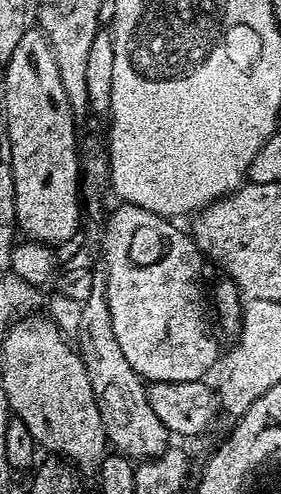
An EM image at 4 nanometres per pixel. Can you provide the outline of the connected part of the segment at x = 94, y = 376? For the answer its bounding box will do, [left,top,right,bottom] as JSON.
[74,272,170,459]

